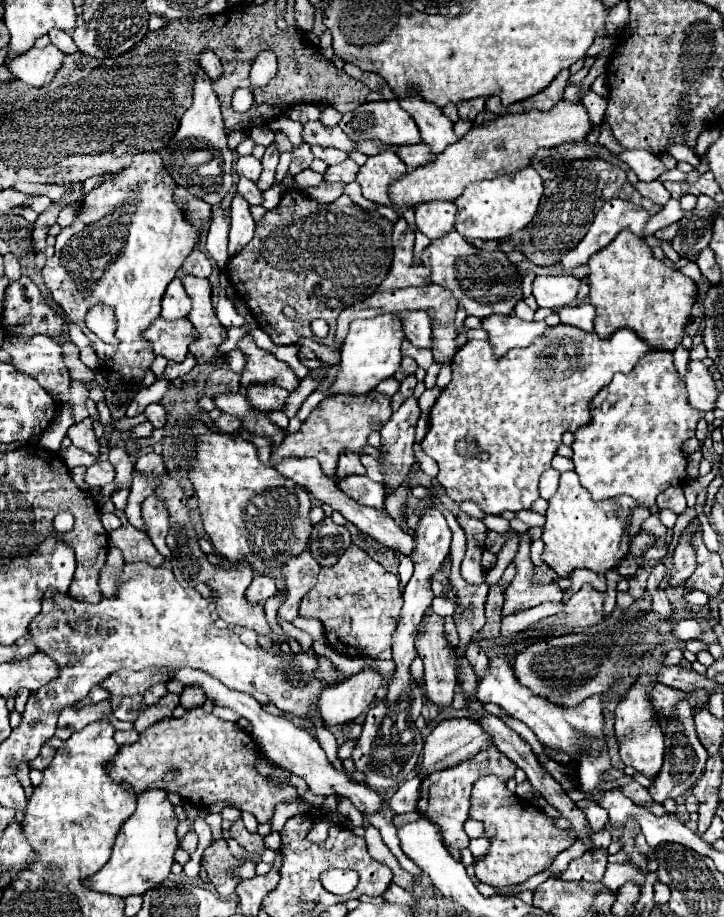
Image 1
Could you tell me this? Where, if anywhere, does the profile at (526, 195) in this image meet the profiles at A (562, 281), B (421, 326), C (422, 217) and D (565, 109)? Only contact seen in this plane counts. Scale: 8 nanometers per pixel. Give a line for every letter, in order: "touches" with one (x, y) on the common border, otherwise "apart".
A: apart
B: apart
C: touches (455, 214)
D: touches (489, 178)

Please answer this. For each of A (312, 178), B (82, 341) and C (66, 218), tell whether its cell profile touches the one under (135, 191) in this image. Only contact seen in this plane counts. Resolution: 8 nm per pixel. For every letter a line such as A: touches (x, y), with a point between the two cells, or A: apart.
A: apart
B: touches (82, 331)
C: touches (76, 217)

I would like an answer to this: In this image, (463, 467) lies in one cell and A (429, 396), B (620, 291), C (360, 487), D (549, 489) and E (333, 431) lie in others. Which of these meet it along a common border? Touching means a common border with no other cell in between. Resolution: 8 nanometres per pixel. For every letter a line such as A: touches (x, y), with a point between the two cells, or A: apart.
A: touches (435, 401)
B: touches (630, 329)
C: apart
D: touches (539, 480)
E: apart

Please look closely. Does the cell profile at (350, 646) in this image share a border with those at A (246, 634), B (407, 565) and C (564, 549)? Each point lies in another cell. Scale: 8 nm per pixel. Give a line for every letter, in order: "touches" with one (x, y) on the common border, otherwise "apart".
A: apart
B: touches (398, 580)
C: apart

